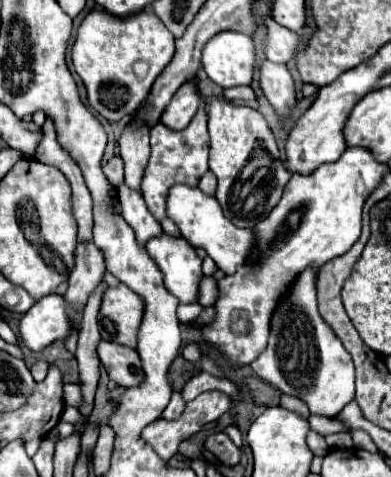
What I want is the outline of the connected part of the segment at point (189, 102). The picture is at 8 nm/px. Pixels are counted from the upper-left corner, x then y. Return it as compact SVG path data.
M184 83L176 91L176 95L170 99L166 109L162 111L160 123L166 125L168 129L180 131L180 129L184 129L192 121L196 109L198 109L198 93L196 93L194 85Z

